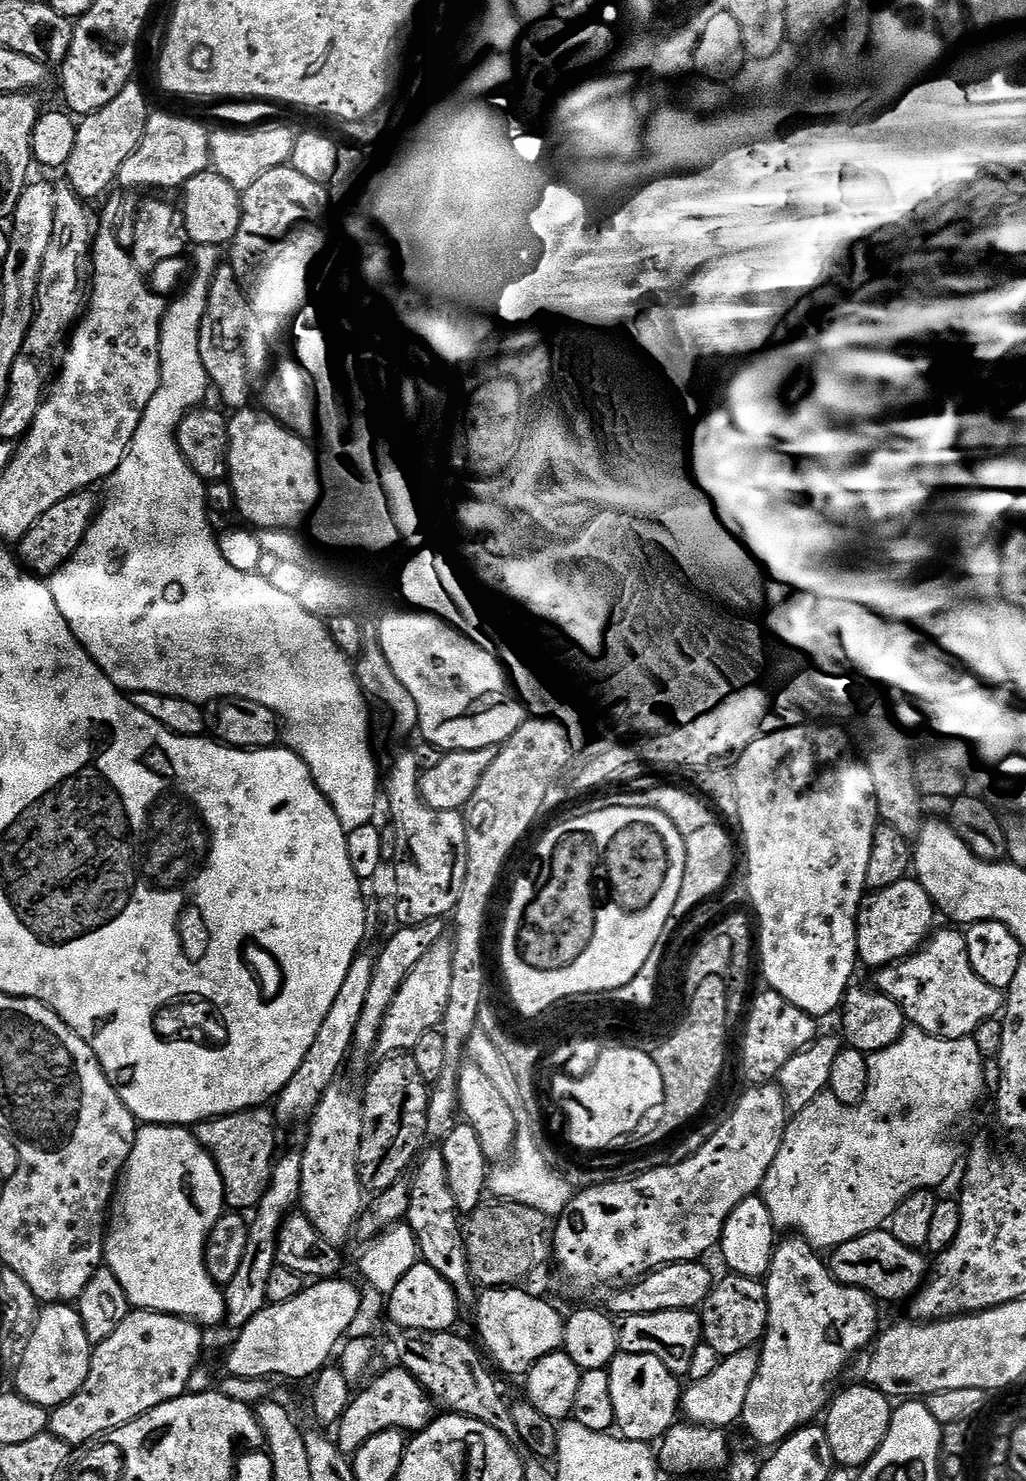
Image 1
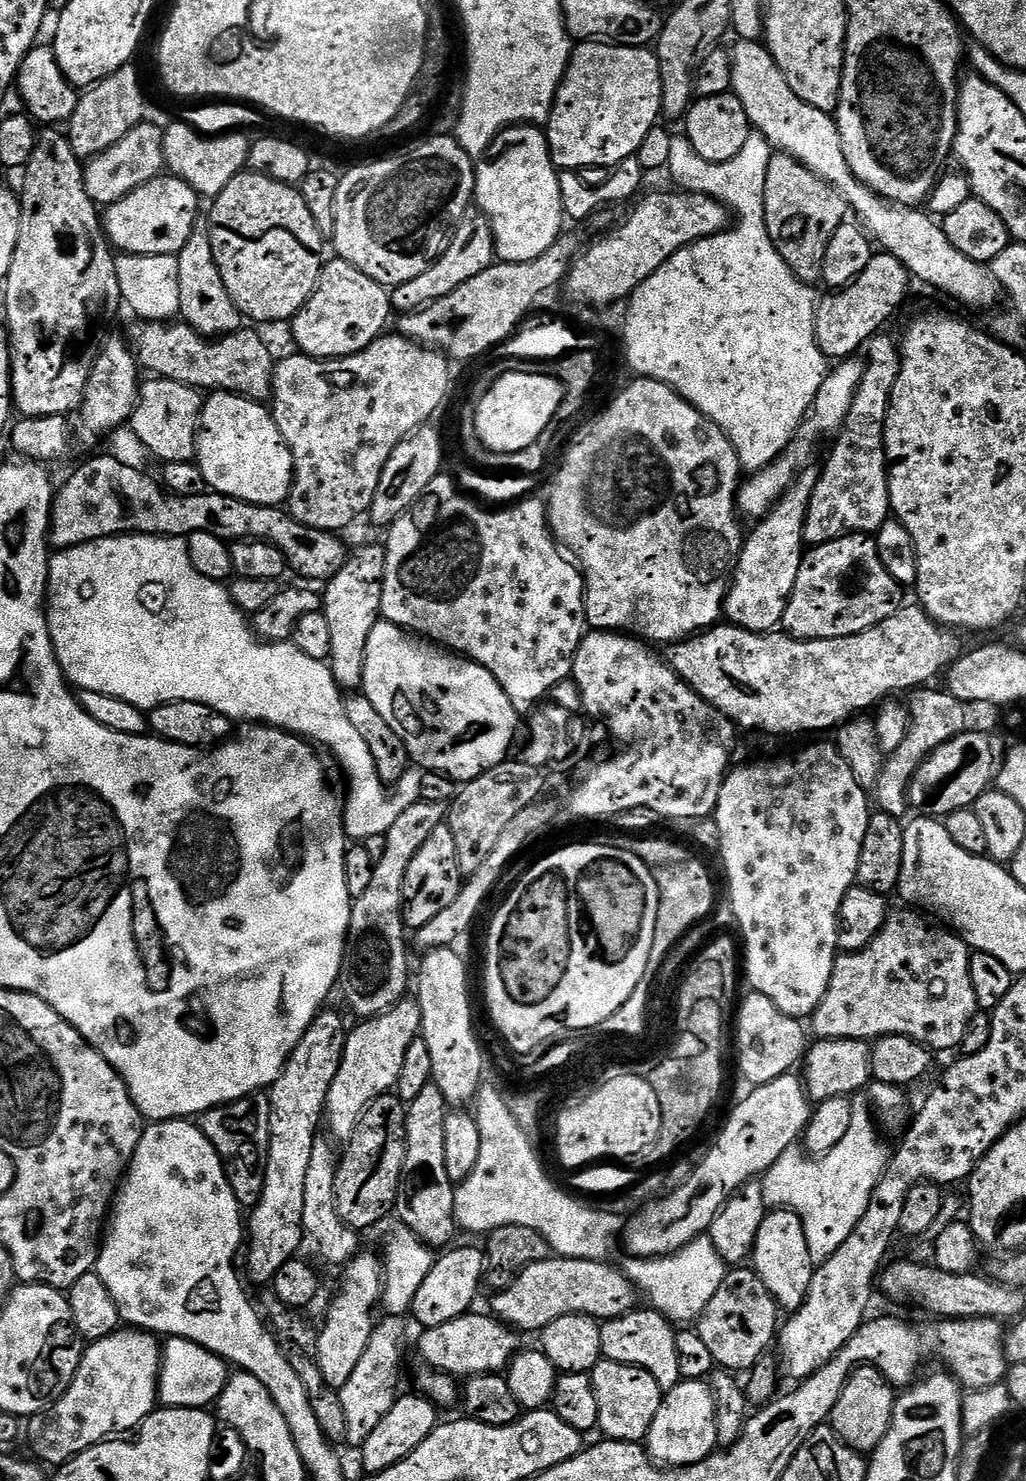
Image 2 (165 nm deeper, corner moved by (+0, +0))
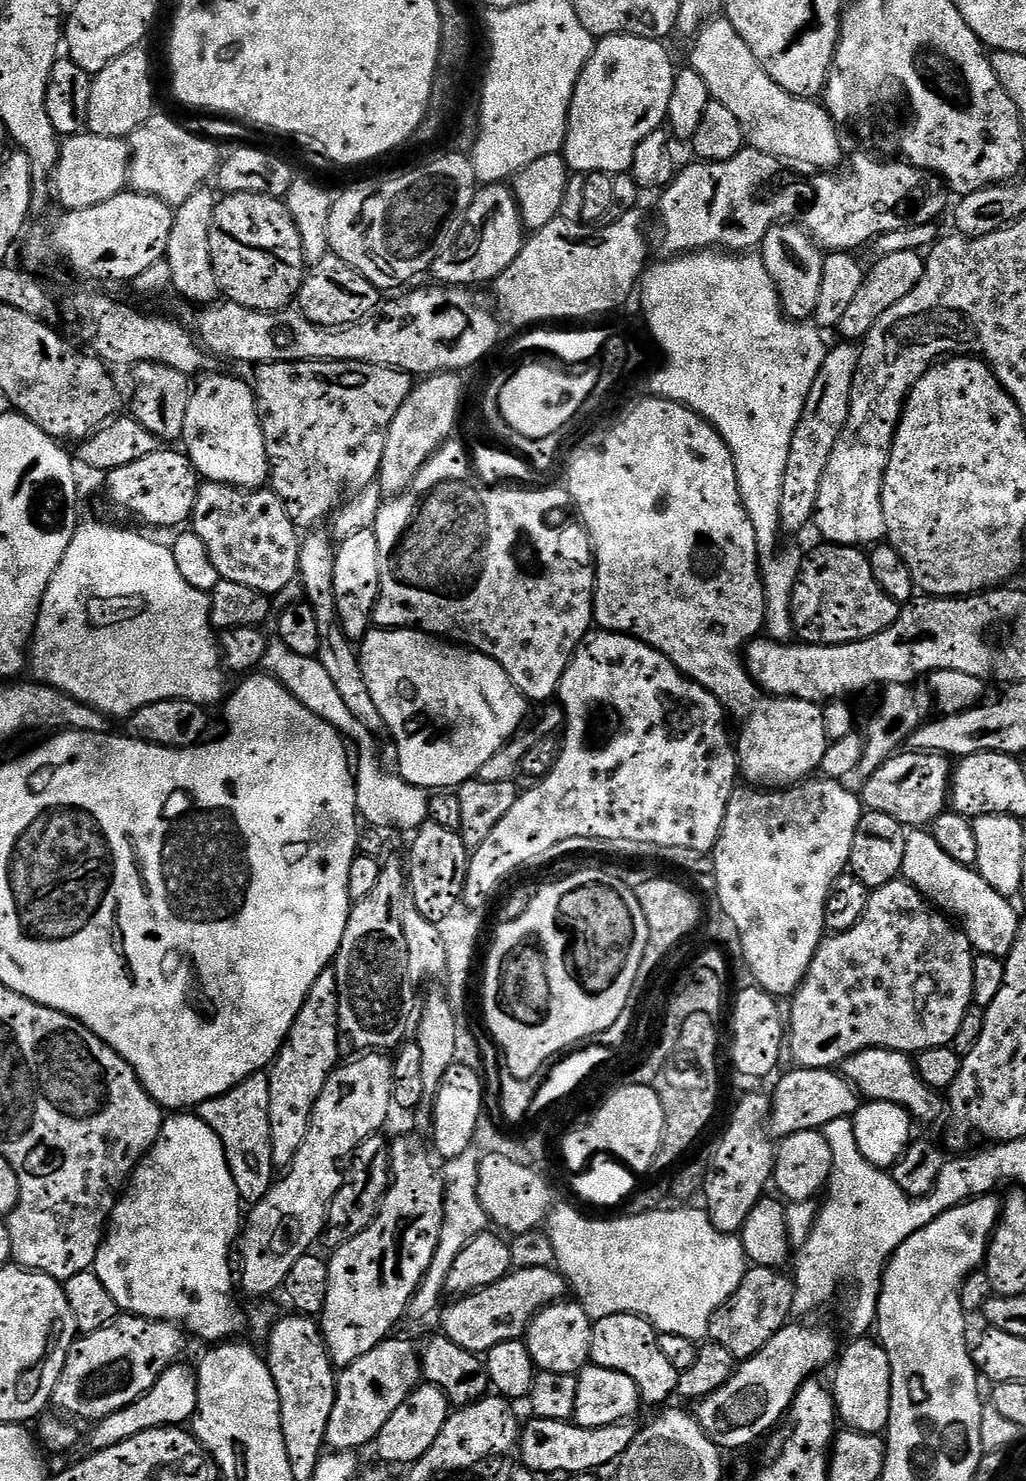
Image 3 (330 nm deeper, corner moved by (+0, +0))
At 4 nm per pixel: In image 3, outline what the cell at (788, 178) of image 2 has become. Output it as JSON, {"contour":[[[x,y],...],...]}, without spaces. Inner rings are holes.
{"contour":[[[785,222],[776,224],[766,234],[758,249],[766,270],[780,295],[780,306],[789,320],[808,322],[818,310],[818,293],[822,286],[822,266],[825,253],[813,237],[809,236],[799,224]]]}

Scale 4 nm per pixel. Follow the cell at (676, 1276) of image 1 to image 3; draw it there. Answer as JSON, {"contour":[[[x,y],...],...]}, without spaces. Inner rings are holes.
{"contour":[[[555,1267],[538,1270],[517,1268],[488,1288],[453,1299],[453,1304],[445,1303],[438,1321],[444,1327],[441,1328],[443,1335],[448,1336],[450,1342],[462,1346],[462,1350],[486,1354],[502,1342],[521,1339],[543,1308],[565,1299],[569,1292],[568,1281]]]}

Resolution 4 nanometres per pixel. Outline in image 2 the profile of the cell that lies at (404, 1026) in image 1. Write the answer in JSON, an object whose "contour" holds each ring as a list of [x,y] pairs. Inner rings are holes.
{"contour":[[[405,998],[381,1016],[365,1019],[353,1032],[351,1029],[347,1033],[342,1062],[338,1074],[334,1074],[334,1082],[330,1082],[330,1094],[324,1107],[326,1128],[332,1131],[334,1139],[351,1140],[369,1106],[379,1096],[387,1096],[395,1089],[402,1061],[406,1059],[406,1049],[420,1036],[421,1022],[420,1005],[415,999]]]}

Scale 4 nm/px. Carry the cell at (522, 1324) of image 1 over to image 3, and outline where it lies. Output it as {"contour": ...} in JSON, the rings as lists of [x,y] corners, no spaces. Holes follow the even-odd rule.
{"contour":[[[389,1338],[383,1340],[370,1354],[362,1354],[358,1362],[354,1362],[350,1367],[343,1369],[339,1373],[336,1381],[336,1401],[334,1402],[334,1411],[330,1413],[330,1426],[326,1430],[328,1439],[327,1447],[337,1452],[351,1452],[361,1450],[373,1443],[376,1436],[390,1422],[390,1414],[406,1402],[410,1393],[415,1392],[422,1380],[420,1371],[420,1354],[417,1345],[412,1345],[408,1340],[396,1340]]]}

